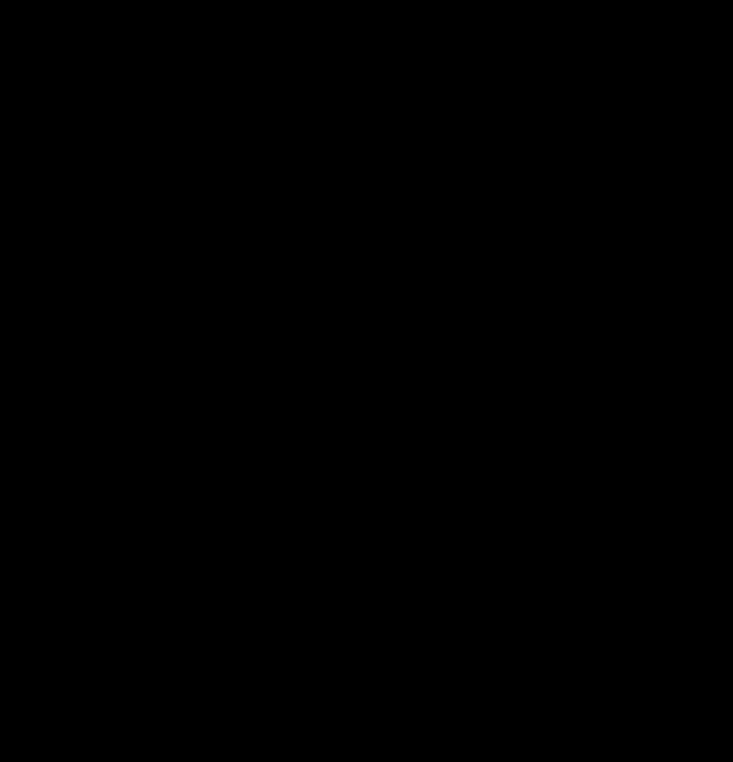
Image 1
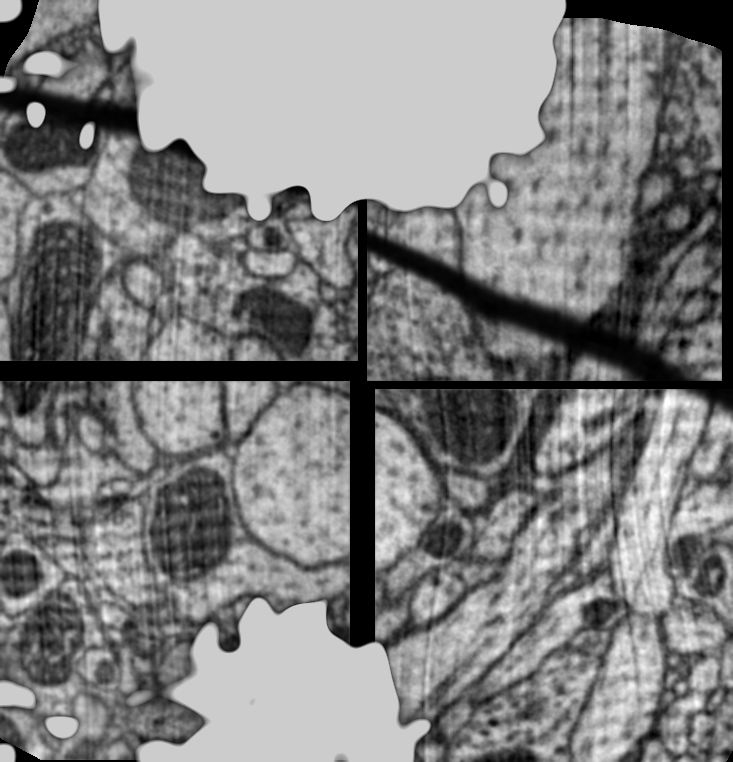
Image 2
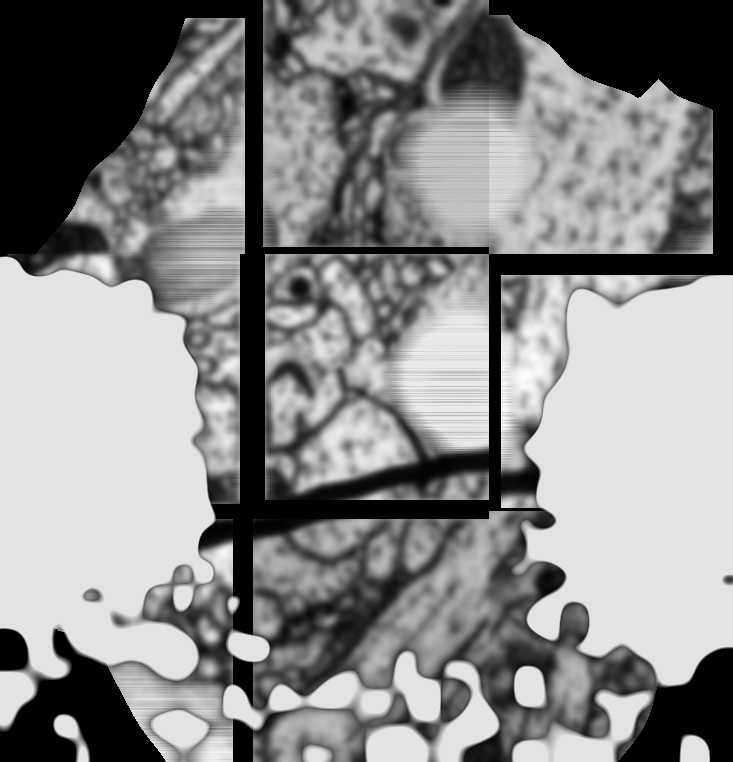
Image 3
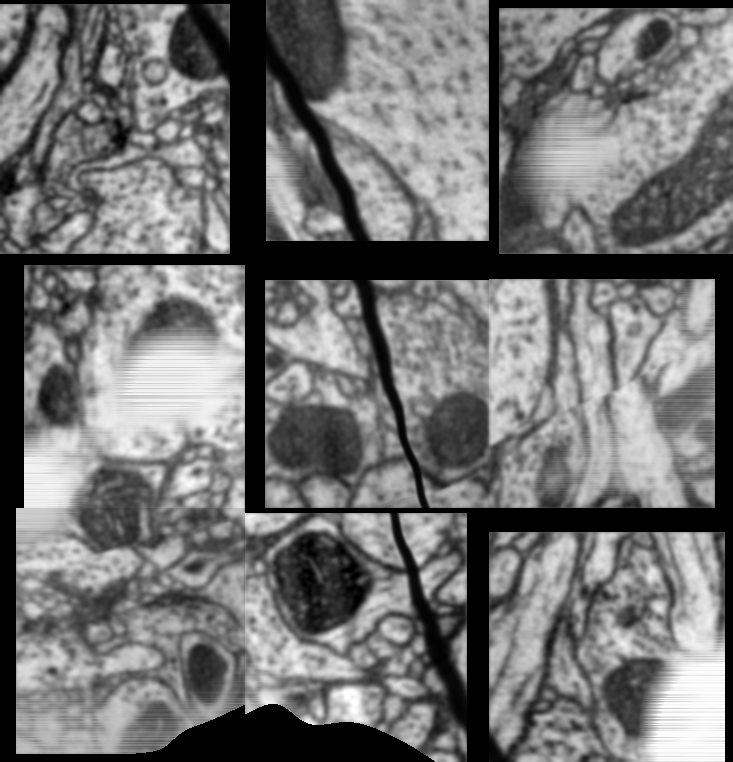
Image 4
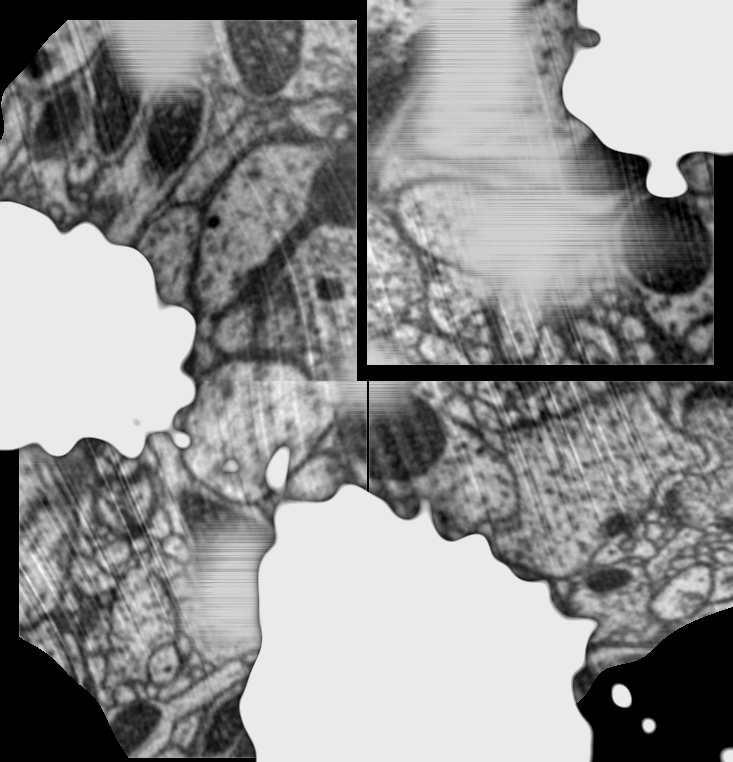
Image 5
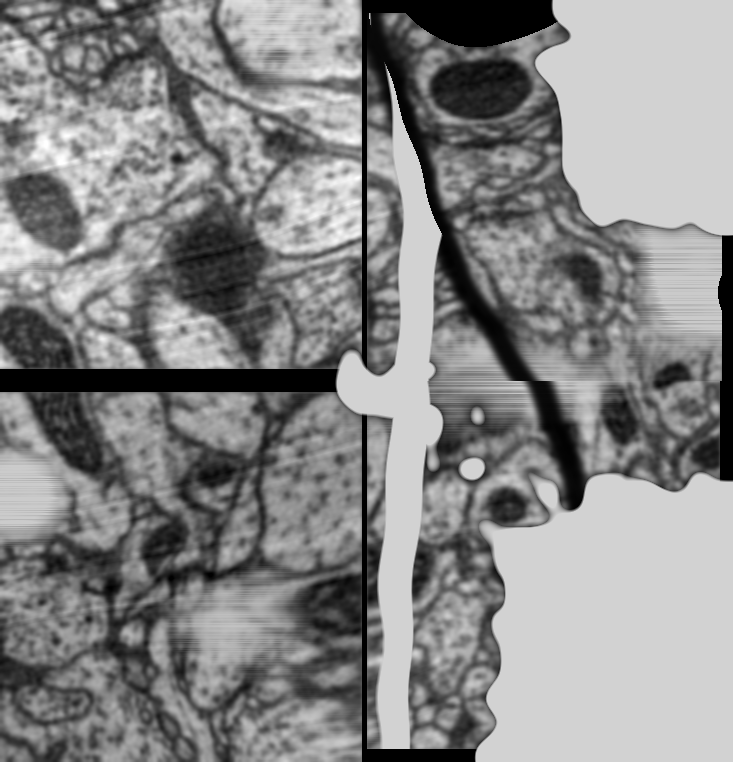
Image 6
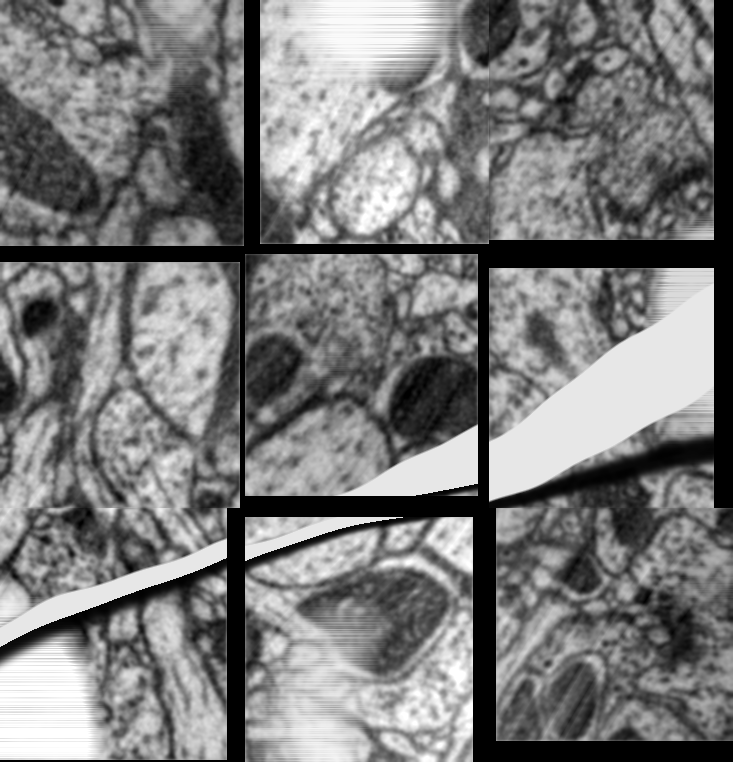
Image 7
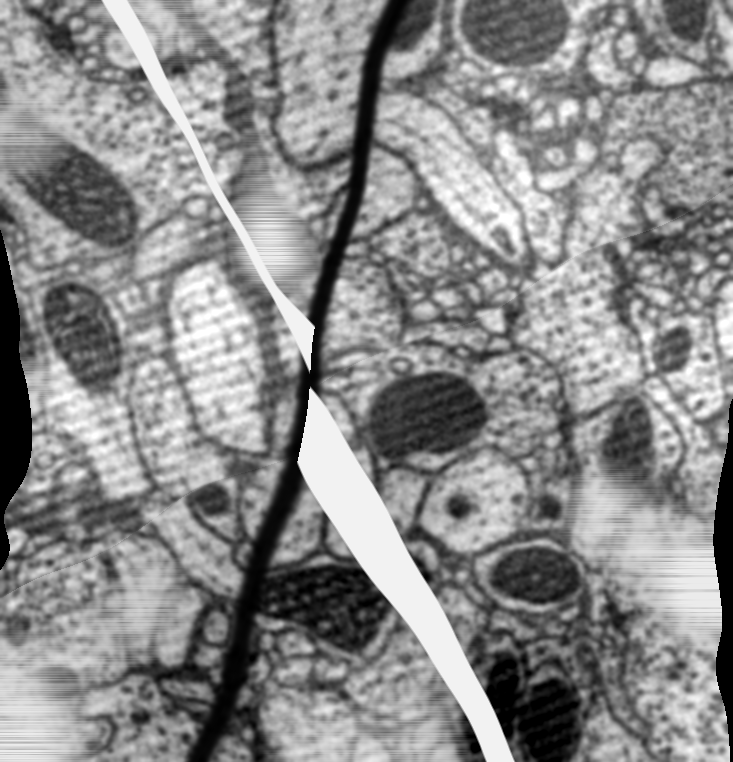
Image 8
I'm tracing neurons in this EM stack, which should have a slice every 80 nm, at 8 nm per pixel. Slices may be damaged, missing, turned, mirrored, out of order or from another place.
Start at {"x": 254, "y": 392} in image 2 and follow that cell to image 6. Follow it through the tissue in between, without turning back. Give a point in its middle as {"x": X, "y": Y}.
{"x": 437, "y": 514}

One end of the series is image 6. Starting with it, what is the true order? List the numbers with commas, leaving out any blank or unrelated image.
6, 8, 5, 7, 4, 2, 3

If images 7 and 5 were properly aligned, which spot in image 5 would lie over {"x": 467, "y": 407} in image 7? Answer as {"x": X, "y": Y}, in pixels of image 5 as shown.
{"x": 403, "y": 454}

